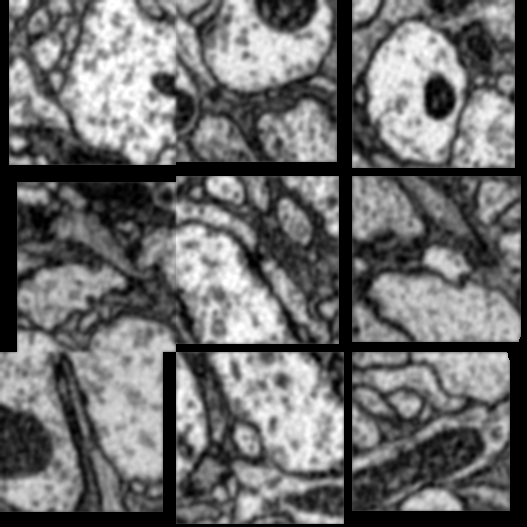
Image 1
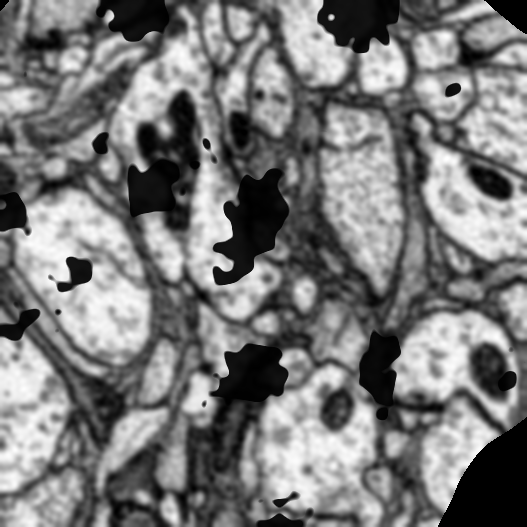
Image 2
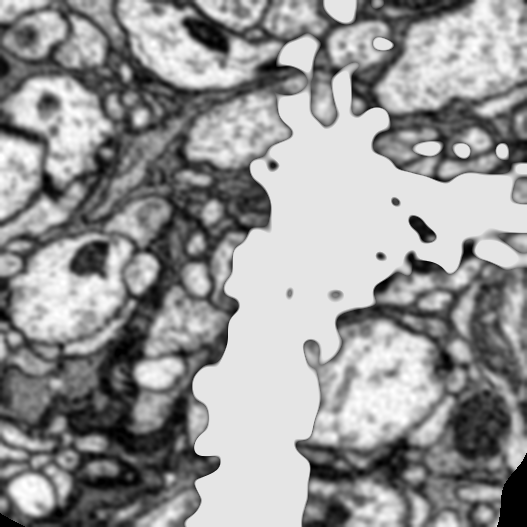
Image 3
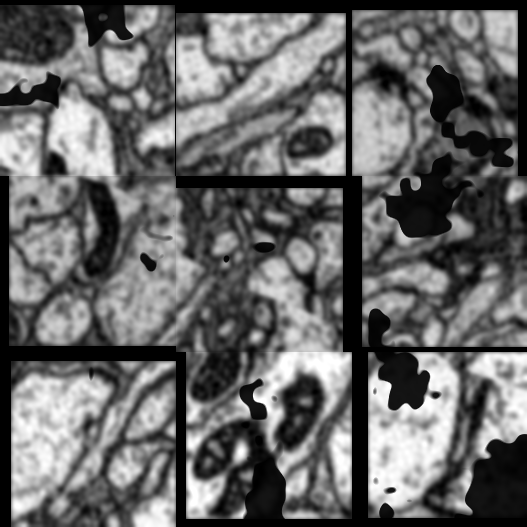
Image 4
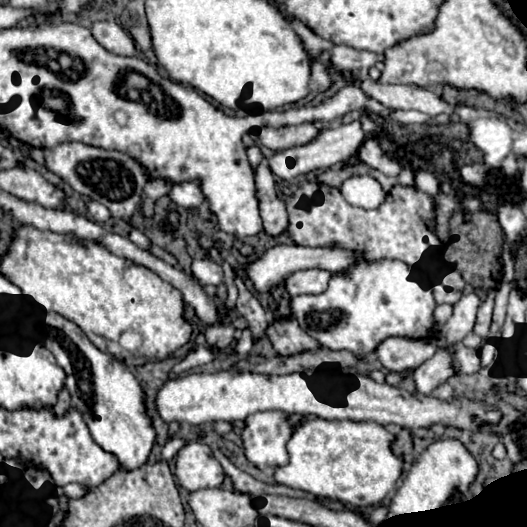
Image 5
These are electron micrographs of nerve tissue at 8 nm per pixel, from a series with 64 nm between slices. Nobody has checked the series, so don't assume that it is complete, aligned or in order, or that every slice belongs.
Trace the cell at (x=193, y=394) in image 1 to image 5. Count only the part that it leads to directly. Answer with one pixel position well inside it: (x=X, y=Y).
(x=220, y=35)

